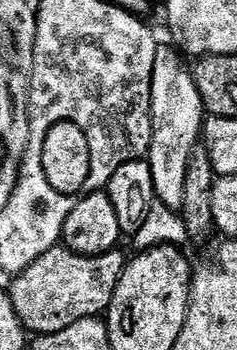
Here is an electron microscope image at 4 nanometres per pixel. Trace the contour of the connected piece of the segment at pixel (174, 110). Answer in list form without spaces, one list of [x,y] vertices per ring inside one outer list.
[[[157,45],[155,52],[151,94],[151,148],[148,149],[146,161],[151,165],[157,201],[178,210],[182,204],[183,185],[186,184],[187,161],[190,152],[199,143],[206,111],[191,73],[178,66],[181,58],[179,51],[168,46]]]

